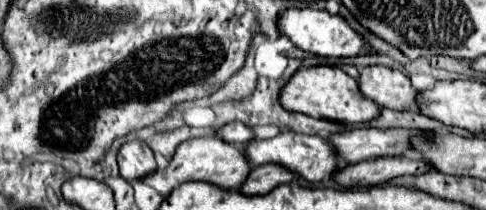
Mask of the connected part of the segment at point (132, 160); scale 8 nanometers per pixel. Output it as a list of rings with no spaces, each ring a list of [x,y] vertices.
[[[141,140],[125,142],[117,154],[117,162],[119,162],[121,176],[127,182],[137,182],[137,180],[143,180],[145,176],[157,172],[155,156],[153,156],[151,148]]]

